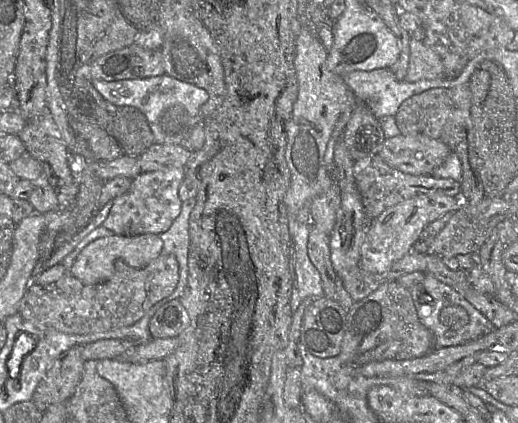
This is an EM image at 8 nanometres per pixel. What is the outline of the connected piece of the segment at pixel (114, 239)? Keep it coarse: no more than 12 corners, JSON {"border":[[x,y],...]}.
{"border":[[113,234],[88,244],[69,274],[85,285],[111,278],[122,260],[143,268],[160,256],[156,234]]}

